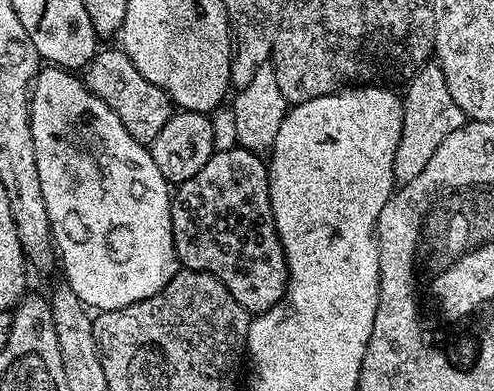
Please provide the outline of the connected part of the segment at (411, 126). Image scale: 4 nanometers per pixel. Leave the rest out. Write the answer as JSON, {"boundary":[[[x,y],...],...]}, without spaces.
{"boundary":[[[436,63],[420,66],[405,86],[406,93],[402,97],[402,130],[400,143],[396,147],[396,159],[392,163],[395,182],[399,186],[412,183],[420,171],[424,171],[428,159],[452,131],[465,125],[468,118],[460,107],[456,107],[456,99],[452,99],[452,91],[448,91],[448,83],[444,79],[444,71]]]}

